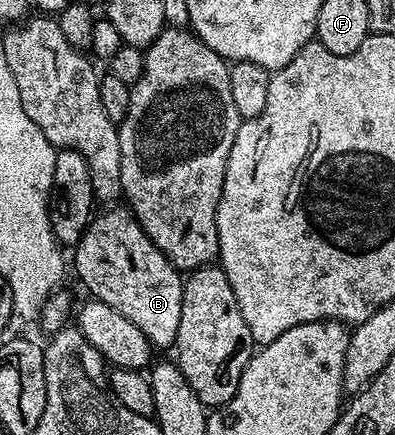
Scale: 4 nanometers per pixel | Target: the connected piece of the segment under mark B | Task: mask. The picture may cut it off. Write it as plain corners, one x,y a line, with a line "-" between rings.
108,207
105,213
97,212
92,220
88,222
88,228
84,230
84,234
80,237
80,242
74,246
76,253
76,273
80,276
80,281
89,289
91,296
97,301
106,303
106,307
114,307
114,311
118,311
121,315
126,315
126,319
130,319
130,323
134,323
134,327
138,327
138,331
142,331
142,335
146,335
146,339
157,350
171,350
175,346
178,339
178,322
182,320
182,291
184,290
184,277
181,270
170,263
170,259
157,245
150,239
150,235
146,235
146,231
142,231
142,227
138,223
138,219
132,214
132,210
127,207
121,209
112,209
116,207

